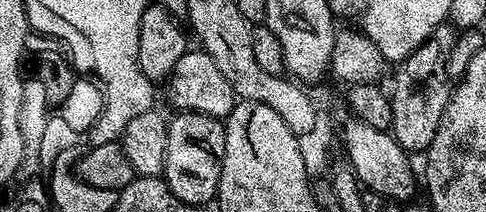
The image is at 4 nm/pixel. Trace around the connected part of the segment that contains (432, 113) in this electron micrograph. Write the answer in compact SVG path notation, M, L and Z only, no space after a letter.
M451 24L434 28L432 35L411 56L405 58L403 62L395 67L396 79L392 82L392 90L390 89L392 100L390 133L393 140L404 150L409 152L415 152L415 150L420 150L420 152L427 151L438 132L438 124L442 124L442 116L448 106L450 97L450 79L446 72L446 60L450 60L450 52L454 48L457 35L457 27Z

